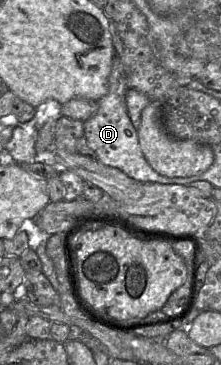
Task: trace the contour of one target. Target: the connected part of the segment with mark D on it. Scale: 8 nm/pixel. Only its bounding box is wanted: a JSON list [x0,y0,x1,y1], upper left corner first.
[84,54,195,185]

